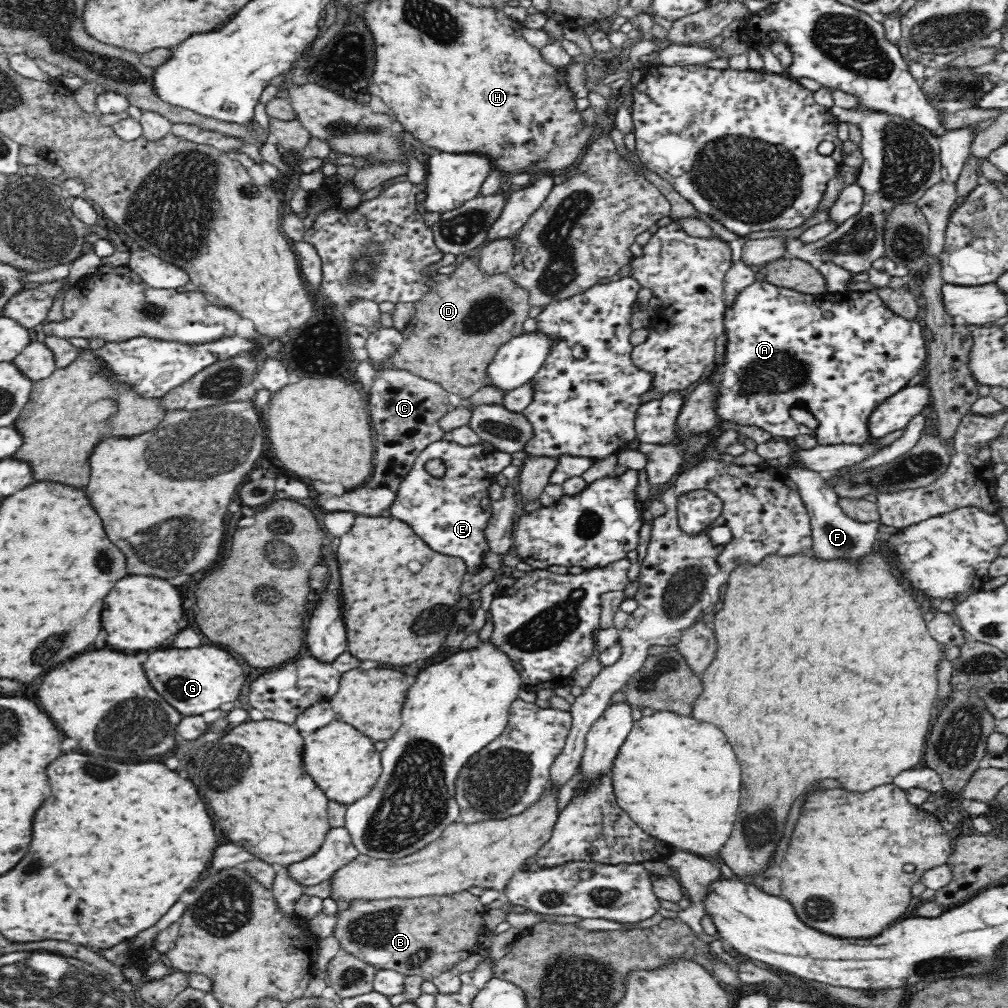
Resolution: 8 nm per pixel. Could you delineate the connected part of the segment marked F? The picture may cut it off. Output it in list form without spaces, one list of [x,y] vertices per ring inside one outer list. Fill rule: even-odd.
[[[795,466],[786,470],[789,477],[797,484],[801,499],[806,505],[811,519],[811,535],[813,544],[808,551],[812,557],[822,560],[834,560],[834,558],[852,558],[860,560],[866,554],[874,550],[879,524],[876,522],[862,523],[850,519],[839,505],[839,497],[832,487],[826,485],[825,475],[808,470],[804,467]]]

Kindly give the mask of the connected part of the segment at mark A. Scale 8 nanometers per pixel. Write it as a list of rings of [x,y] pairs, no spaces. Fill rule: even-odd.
[[[757,280],[742,288],[730,306],[726,306],[723,316],[724,335],[726,342],[724,344],[724,360],[720,364],[715,364],[714,369],[708,376],[709,384],[713,384],[716,394],[715,416],[720,423],[734,423],[741,428],[748,426],[758,427],[774,436],[774,438],[784,438],[792,442],[798,434],[810,434],[814,436],[820,446],[842,446],[842,444],[854,444],[855,446],[870,446],[874,444],[875,438],[870,434],[870,418],[874,414],[874,410],[884,404],[888,400],[909,386],[910,380],[916,374],[922,374],[921,369],[925,366],[927,359],[926,342],[922,337],[923,323],[919,320],[902,318],[884,305],[884,301],[876,295],[875,290],[870,291],[838,291],[826,292],[818,296],[805,296],[802,291],[785,290],[782,287],[773,286],[772,283]],[[793,408],[801,408],[809,412],[818,421],[818,427],[811,430],[804,424],[798,424],[790,416],[790,410]]]

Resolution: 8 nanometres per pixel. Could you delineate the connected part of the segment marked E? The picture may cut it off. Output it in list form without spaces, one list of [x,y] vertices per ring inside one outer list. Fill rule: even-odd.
[[[449,438],[432,442],[432,445],[420,452],[412,468],[400,483],[395,501],[392,508],[390,508],[390,514],[394,518],[400,518],[402,522],[408,522],[412,526],[412,530],[432,550],[443,555],[464,559],[464,562],[468,565],[468,575],[466,574],[466,576],[470,578],[469,574],[474,574],[476,570],[478,571],[478,567],[484,568],[482,554],[484,554],[484,550],[488,550],[488,543],[486,543],[486,537],[484,537],[484,530],[490,516],[492,516],[488,487],[494,482],[495,476],[500,474],[506,466],[510,466],[512,461],[513,457],[510,453],[500,453],[492,444],[481,441],[478,438],[477,444],[473,446],[461,446]],[[434,459],[440,459],[446,468],[445,475],[442,478],[431,477],[424,469],[424,464]]]

